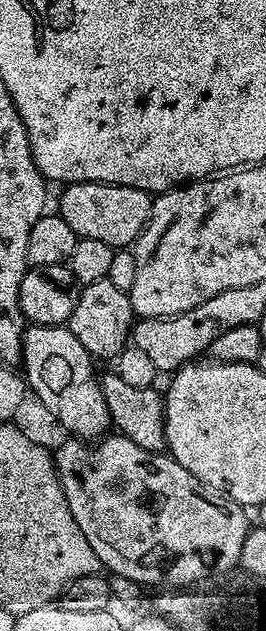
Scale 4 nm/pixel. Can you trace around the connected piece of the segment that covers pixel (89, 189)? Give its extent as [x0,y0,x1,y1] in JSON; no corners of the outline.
[57,182,154,250]

